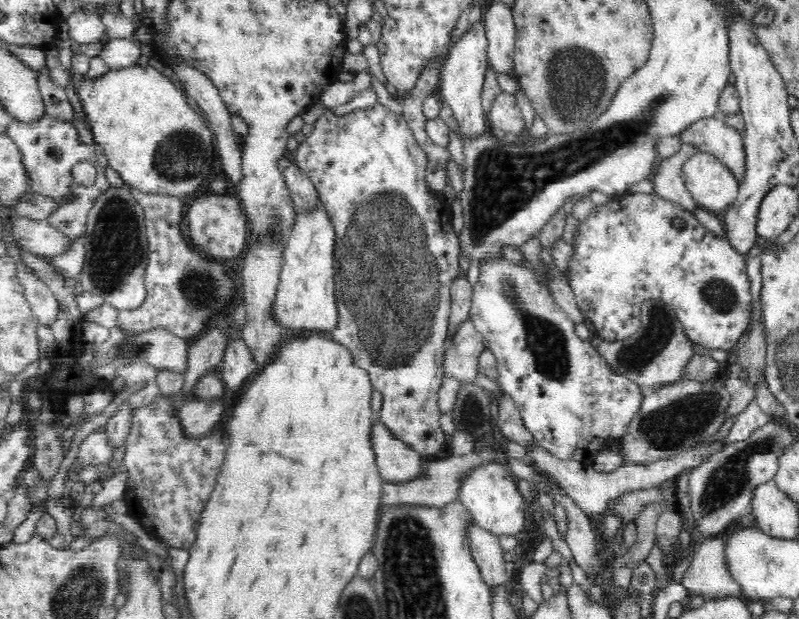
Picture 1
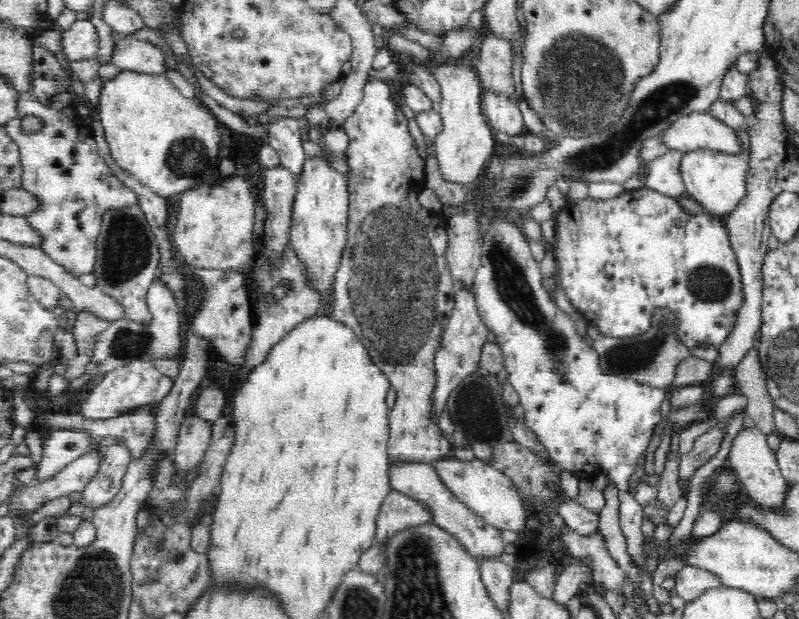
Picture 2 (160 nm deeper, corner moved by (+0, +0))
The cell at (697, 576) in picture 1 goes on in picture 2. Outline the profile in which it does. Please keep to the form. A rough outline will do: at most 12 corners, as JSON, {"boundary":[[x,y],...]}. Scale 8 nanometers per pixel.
{"boundary":[[687,565],[677,573],[675,590],[685,602],[722,580],[705,568]]}

